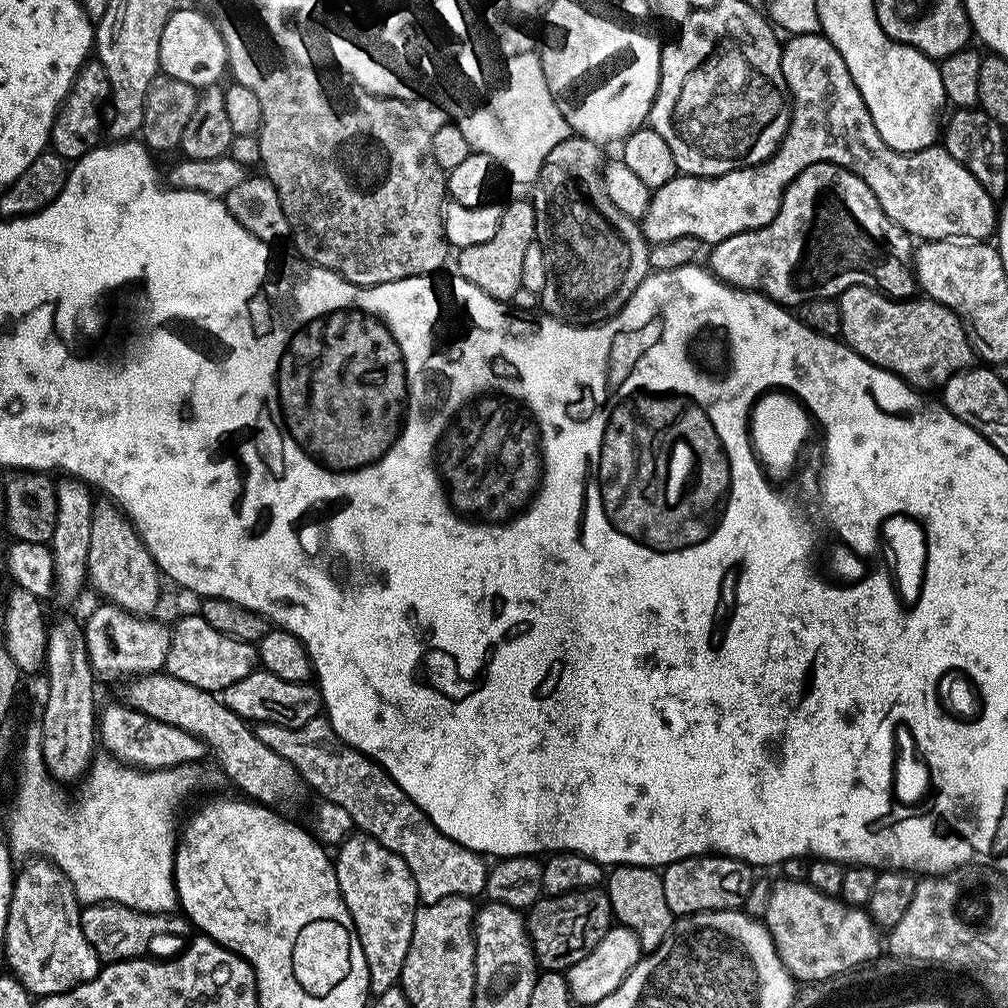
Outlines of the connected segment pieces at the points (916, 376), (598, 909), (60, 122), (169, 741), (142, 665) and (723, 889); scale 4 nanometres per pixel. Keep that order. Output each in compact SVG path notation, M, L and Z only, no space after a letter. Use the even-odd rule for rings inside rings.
M854 286L840 293L838 303L842 310L840 336L843 343L871 364L893 372L917 390L928 390L924 388L932 388L935 384L936 387L943 386L953 374L961 372L973 363L972 341L968 329L964 326L964 321L946 306L939 304L937 300L927 298L893 300L892 297L876 291L875 288Z
M599 887L578 890L561 896L545 895L532 905L526 916L526 923L537 965L545 972L564 974L567 973L570 966L574 966L574 962L582 962L582 958L586 958L586 954L590 954L590 950L594 950L594 946L598 946L600 939L608 932L609 928L613 927L614 917L608 893L603 887Z
M95 58L85 60L70 86L67 98L62 101L60 109L56 112L50 137L51 151L61 156L65 162L75 162L81 160L90 150L101 147L100 132L102 136L102 125L105 123L104 108L106 112L111 99L112 91L106 66L102 66L102 62Z
M123 702L112 704L98 716L98 740L103 751L113 760L145 770L153 768L173 768L179 764L196 764L206 756L204 743L178 726L158 722L136 708L130 708Z
M109 602L100 605L83 621L84 644L88 647L88 660L92 671L100 676L135 678L147 672L159 672L164 667L166 650L170 648L171 627L159 624L156 618L136 616L124 607Z
M709 854L706 856L687 856L685 860L676 860L663 869L662 890L666 890L666 906L670 906L673 917L689 916L695 912L717 912L718 910L740 910L750 894L754 879L753 865L747 860L735 860L732 856Z

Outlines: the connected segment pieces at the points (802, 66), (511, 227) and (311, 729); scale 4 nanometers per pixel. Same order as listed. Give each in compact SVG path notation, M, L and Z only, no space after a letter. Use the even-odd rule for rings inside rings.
M811 32L801 36L789 35L787 39L780 50L780 65L790 93L790 119L776 153L763 164L739 168L721 176L677 174L673 180L666 182L666 186L655 189L642 221L644 239L649 245L693 236L711 246L740 232L766 226L774 214L778 214L784 191L790 182L794 182L794 178L798 178L806 166L815 164L836 164L858 174L858 178L862 178L862 182L874 190L874 198L878 198L878 206L886 218L893 220L903 232L917 241L967 238L972 242L984 242L991 232L993 235L997 231L997 201L985 190L982 182L978 182L978 178L974 178L974 174L970 174L970 170L966 170L966 166L962 166L962 162L958 162L958 158L950 155L944 147L923 148L920 152L895 152L886 146L886 142L882 142L870 118L870 110L866 110L866 102L862 102L858 86L854 86L854 78L850 78L850 70L846 70L846 62L842 62L842 54L838 54L826 37L820 32Z
M531 199L516 200L513 204L503 205L504 213L502 222L498 222L498 231L494 238L489 238L487 242L478 242L478 246L466 246L455 253L456 269L455 275L460 276L473 286L478 286L482 294L490 294L490 298L510 302L518 289L522 288L522 261L526 255L526 246L530 246L536 238L536 215Z
M323 715L314 717L310 722L303 724L301 728L287 728L277 724L257 724L254 731L258 742L270 746L274 754L282 754L294 770L304 779L305 784L313 793L316 792L327 803L342 806L346 814L350 814L353 825L363 835L373 836L382 846L394 850L410 866L410 874L416 883L416 895L423 903L438 902L438 898L450 898L451 896L467 896L476 898L476 895L485 891L485 884L489 871L489 865L484 865L485 857L481 853L473 852L471 848L462 846L456 840L441 834L430 822L430 818L406 795L403 790L387 776L369 756L364 756L349 744L343 744L334 734L330 722Z

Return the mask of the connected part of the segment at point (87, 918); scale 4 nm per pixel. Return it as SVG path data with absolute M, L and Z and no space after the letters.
M89 904L80 909L80 925L82 934L86 934L86 942L95 950L104 962L118 960L135 960L143 957L151 946L152 940L159 936L193 935L194 929L187 919L180 914L166 912L140 912L137 908L128 908L124 904Z

